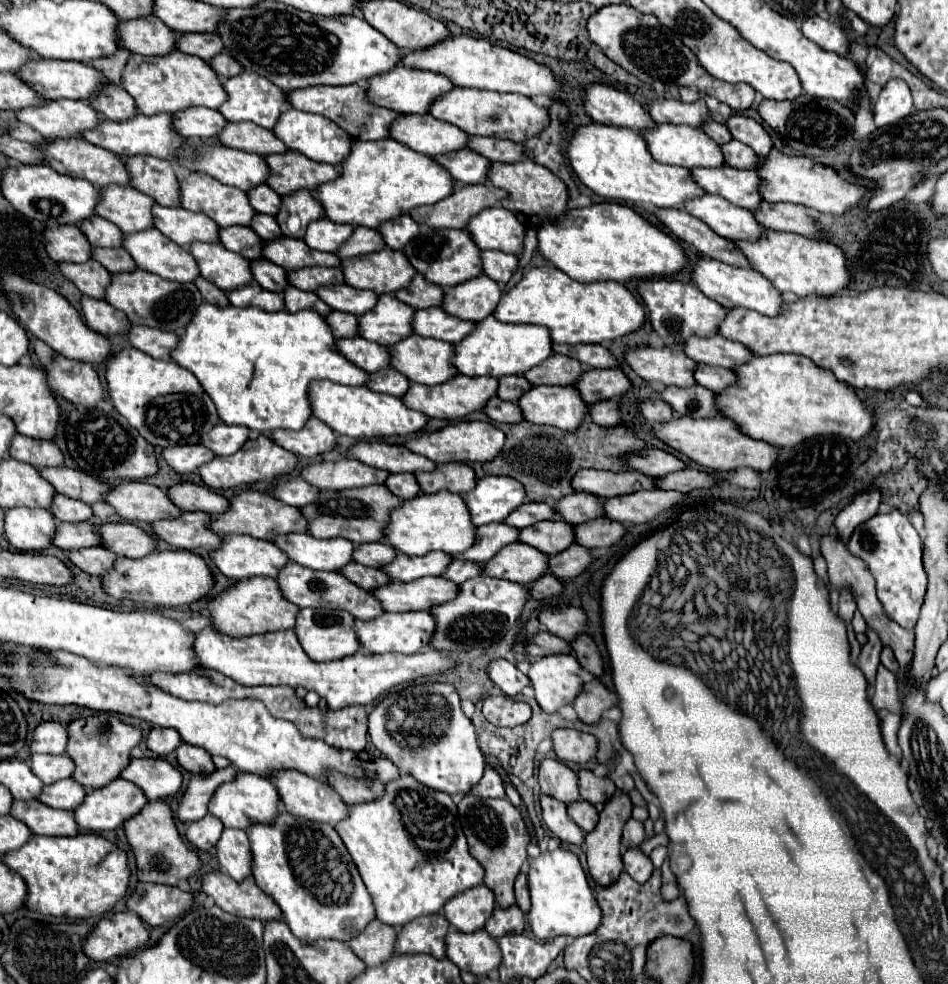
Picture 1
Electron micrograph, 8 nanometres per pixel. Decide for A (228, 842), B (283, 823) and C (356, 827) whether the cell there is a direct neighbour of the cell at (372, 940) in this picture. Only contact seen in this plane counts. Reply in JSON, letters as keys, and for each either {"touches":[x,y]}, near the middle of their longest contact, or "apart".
{"A":"apart","B":{"touches":[362,931]},"C":{"touches":[386,924]}}

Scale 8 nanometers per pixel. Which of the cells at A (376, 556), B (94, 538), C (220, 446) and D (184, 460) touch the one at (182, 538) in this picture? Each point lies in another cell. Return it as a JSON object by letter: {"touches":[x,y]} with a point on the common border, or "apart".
{"A":"apart","B":"apart","C":"apart","D":"apart"}

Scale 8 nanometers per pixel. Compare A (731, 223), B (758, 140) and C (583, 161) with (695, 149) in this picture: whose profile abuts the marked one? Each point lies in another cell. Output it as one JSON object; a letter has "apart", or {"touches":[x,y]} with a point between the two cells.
{"A":"apart","B":"apart","C":{"touches":[659,161]}}

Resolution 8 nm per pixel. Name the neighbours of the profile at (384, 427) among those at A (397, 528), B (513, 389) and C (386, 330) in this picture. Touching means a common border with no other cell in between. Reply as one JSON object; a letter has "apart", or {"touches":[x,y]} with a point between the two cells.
{"A":"apart","B":"apart","C":"apart"}

